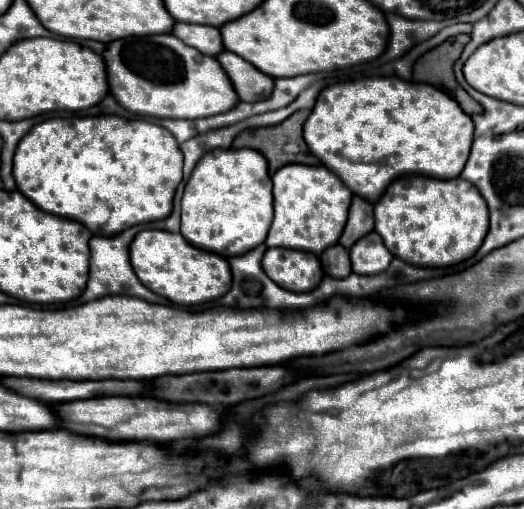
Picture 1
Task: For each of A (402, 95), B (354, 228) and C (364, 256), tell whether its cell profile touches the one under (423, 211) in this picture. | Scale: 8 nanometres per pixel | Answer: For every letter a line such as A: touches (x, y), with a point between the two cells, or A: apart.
A: touches (415, 174)
B: touches (373, 216)
C: touches (383, 243)

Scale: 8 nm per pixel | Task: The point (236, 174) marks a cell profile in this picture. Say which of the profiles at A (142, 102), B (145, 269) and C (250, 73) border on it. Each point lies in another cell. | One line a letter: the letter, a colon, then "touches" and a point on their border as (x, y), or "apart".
A: apart
B: touches (201, 249)
C: apart

